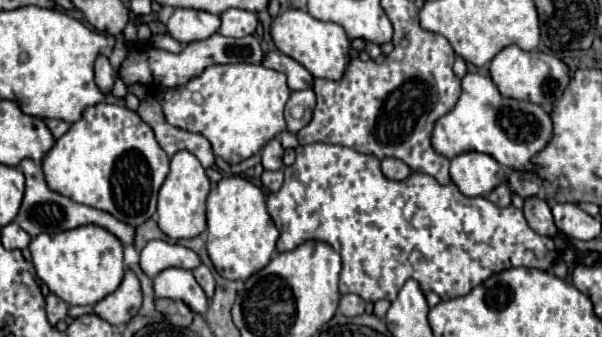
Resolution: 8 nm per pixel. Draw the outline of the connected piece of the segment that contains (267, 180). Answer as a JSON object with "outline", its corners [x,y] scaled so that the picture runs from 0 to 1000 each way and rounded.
{"outline":[[[467,501],[463,507],[437,507],[434,543],[447,567],[463,567],[463,555],[470,549],[470,507]]]}

